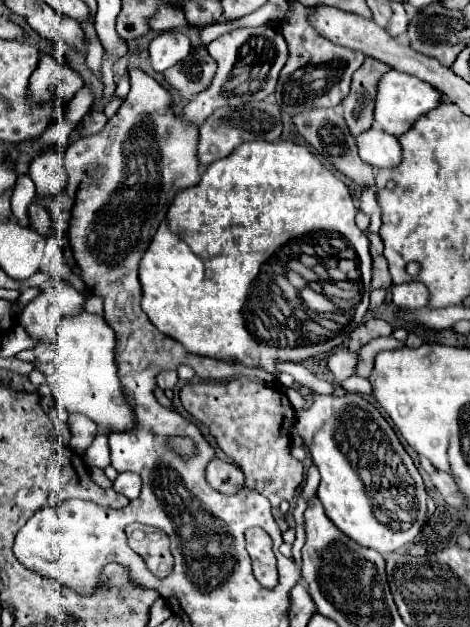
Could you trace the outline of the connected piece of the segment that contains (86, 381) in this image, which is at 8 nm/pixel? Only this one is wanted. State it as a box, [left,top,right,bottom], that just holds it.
[48,311,136,435]

